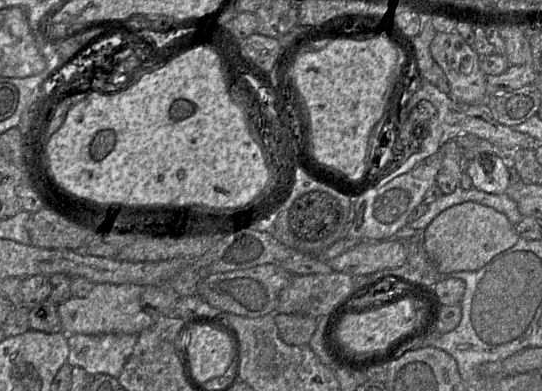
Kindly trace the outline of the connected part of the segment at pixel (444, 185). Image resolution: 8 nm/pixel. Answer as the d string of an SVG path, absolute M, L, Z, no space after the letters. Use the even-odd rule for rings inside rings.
M449 140L442 145L442 165L436 176L436 184L443 194L453 193L459 185L465 190L473 188L466 172L463 149L456 140Z

